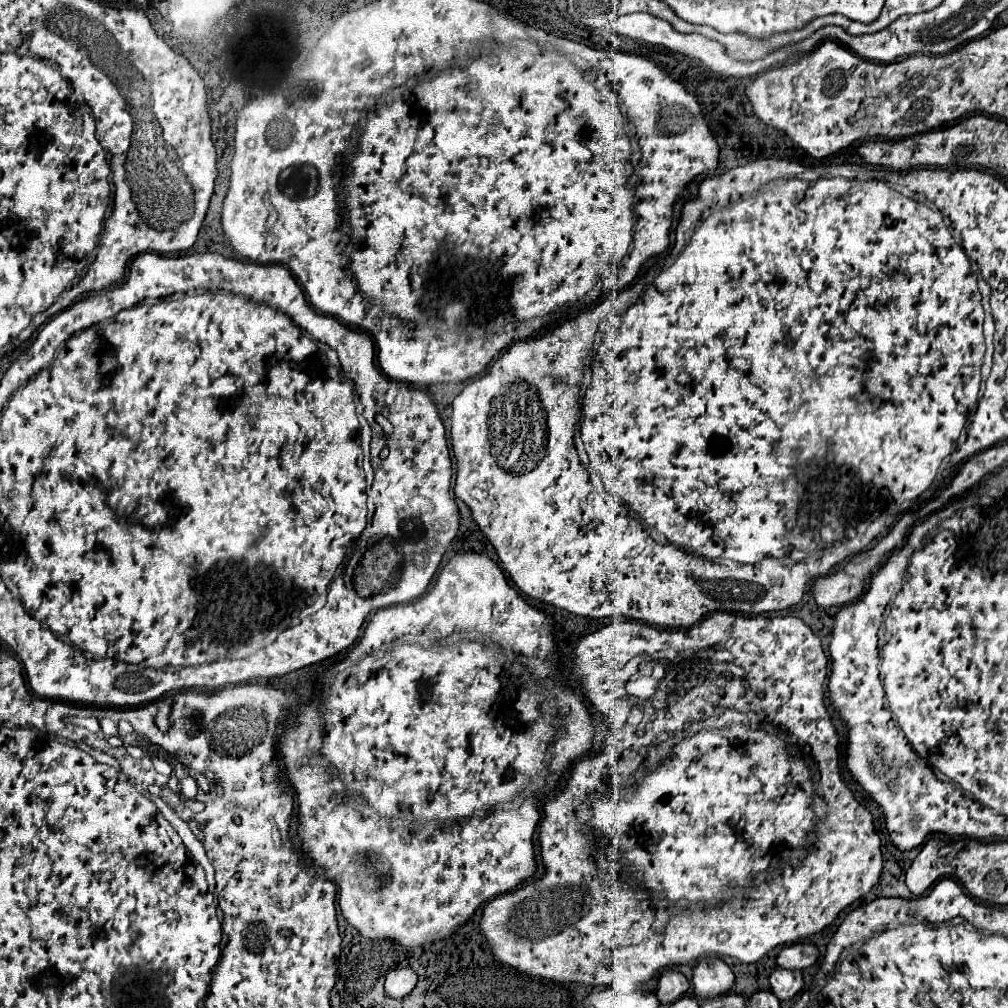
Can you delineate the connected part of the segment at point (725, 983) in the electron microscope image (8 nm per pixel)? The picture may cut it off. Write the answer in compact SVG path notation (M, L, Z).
M704 958L694 966L692 988L698 1000L712 1000L732 990L734 974L720 958Z

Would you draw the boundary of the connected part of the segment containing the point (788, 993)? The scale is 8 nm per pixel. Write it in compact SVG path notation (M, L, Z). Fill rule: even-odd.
M776 968L776 970L770 974L768 982L770 982L772 994L776 994L778 1000L790 1000L790 998L794 998L794 996L800 992L800 988L802 988L802 972L800 972L800 970L792 972L792 970Z

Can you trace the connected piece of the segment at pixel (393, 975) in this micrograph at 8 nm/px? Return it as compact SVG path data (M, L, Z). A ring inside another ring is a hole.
M410 968L392 970L386 974L384 989L390 998L404 998L412 992L412 988L416 986L417 981L416 972L410 970Z

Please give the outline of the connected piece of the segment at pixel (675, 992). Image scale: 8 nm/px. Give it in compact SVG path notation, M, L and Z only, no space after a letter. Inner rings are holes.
M666 970L666 974L660 976L658 980L658 990L656 990L656 998L666 1004L666 1002L676 1002L686 990L690 988L690 982L686 980L684 974L676 972L676 970Z

